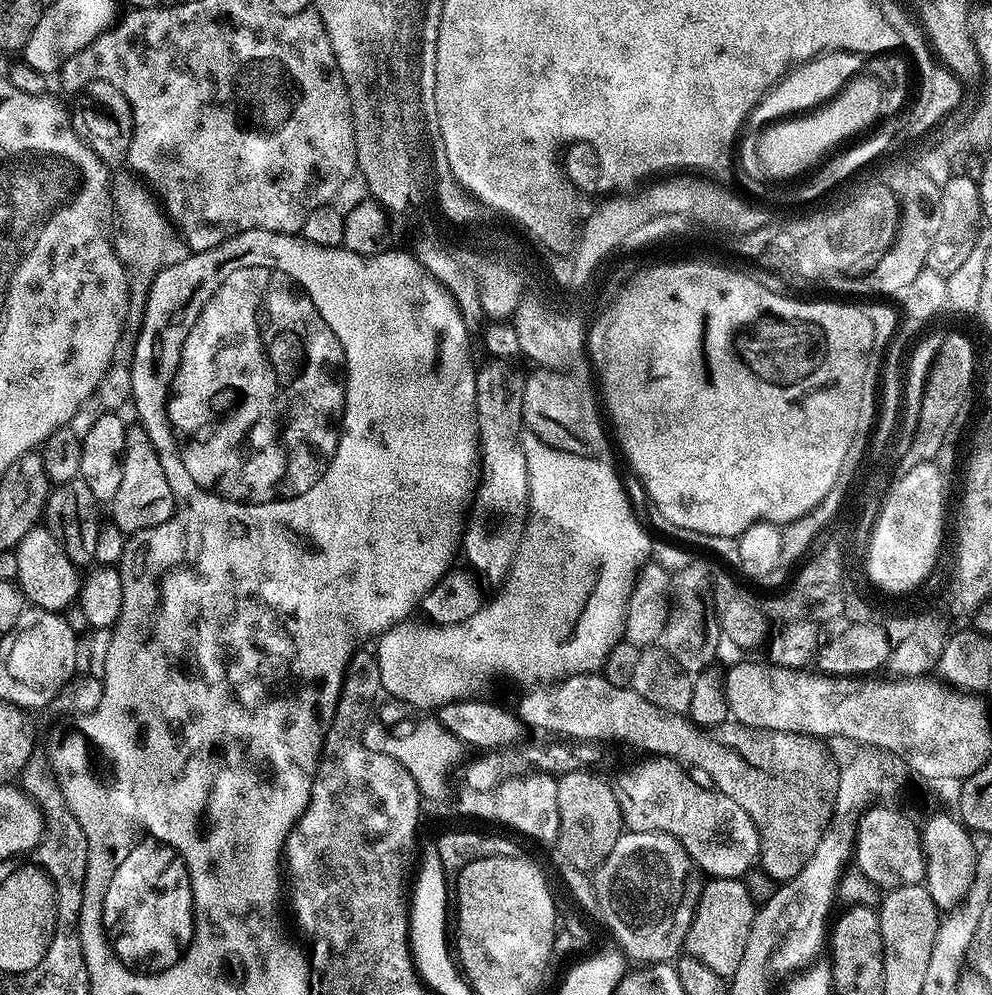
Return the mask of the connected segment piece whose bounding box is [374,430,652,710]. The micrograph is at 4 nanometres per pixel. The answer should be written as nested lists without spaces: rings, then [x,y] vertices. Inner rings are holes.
[[[527,430],[520,433],[520,445],[522,454],[526,454],[526,474],[528,475],[528,521],[524,527],[524,533],[520,539],[520,545],[516,556],[512,559],[510,570],[503,577],[504,585],[500,593],[490,603],[485,603],[480,611],[475,612],[470,618],[463,620],[461,624],[412,624],[413,622],[401,622],[395,628],[389,628],[379,637],[380,645],[374,648],[374,655],[378,662],[378,674],[380,675],[380,687],[391,699],[401,700],[409,709],[432,708],[438,710],[443,704],[452,704],[461,699],[464,692],[464,672],[481,672],[488,676],[491,672],[498,672],[502,676],[509,676],[512,680],[521,680],[524,686],[536,686],[541,682],[555,682],[564,680],[568,676],[577,676],[587,672],[599,673],[604,666],[604,660],[614,650],[614,646],[624,639],[624,619],[626,618],[626,606],[632,593],[632,587],[636,581],[636,575],[640,572],[641,564],[649,559],[648,551],[652,548],[652,540],[648,537],[649,529],[640,525],[632,504],[628,501],[628,492],[620,481],[620,476],[604,461],[604,458],[578,456],[570,454],[566,450],[558,450],[554,446],[546,446],[542,438],[538,438],[533,432]]]

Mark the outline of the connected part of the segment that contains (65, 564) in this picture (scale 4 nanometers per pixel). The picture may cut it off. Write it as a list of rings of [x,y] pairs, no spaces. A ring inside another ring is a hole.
[[[37,526],[18,542],[14,551],[17,554],[18,574],[15,583],[19,584],[20,591],[24,594],[24,599],[29,605],[48,610],[50,612],[63,613],[64,608],[68,608],[77,603],[82,576],[77,565],[62,550],[62,546],[54,538],[54,534],[47,526]]]

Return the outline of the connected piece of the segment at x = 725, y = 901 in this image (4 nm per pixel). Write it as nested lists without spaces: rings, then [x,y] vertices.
[[[738,878],[709,879],[700,889],[700,901],[696,903],[696,913],[684,939],[684,948],[689,955],[725,978],[731,978],[741,965],[746,942],[750,938],[751,924],[758,909],[757,902],[752,901],[751,894],[743,884]]]

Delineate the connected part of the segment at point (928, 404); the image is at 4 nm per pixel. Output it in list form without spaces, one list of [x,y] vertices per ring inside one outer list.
[[[945,335],[941,348],[933,360],[928,372],[922,394],[921,410],[918,415],[918,426],[914,430],[913,441],[910,442],[906,454],[901,457],[899,471],[909,472],[914,466],[935,461],[942,441],[945,440],[954,418],[960,413],[961,407],[970,402],[968,391],[972,388],[972,375],[976,372],[976,352],[972,344],[964,336]]]

